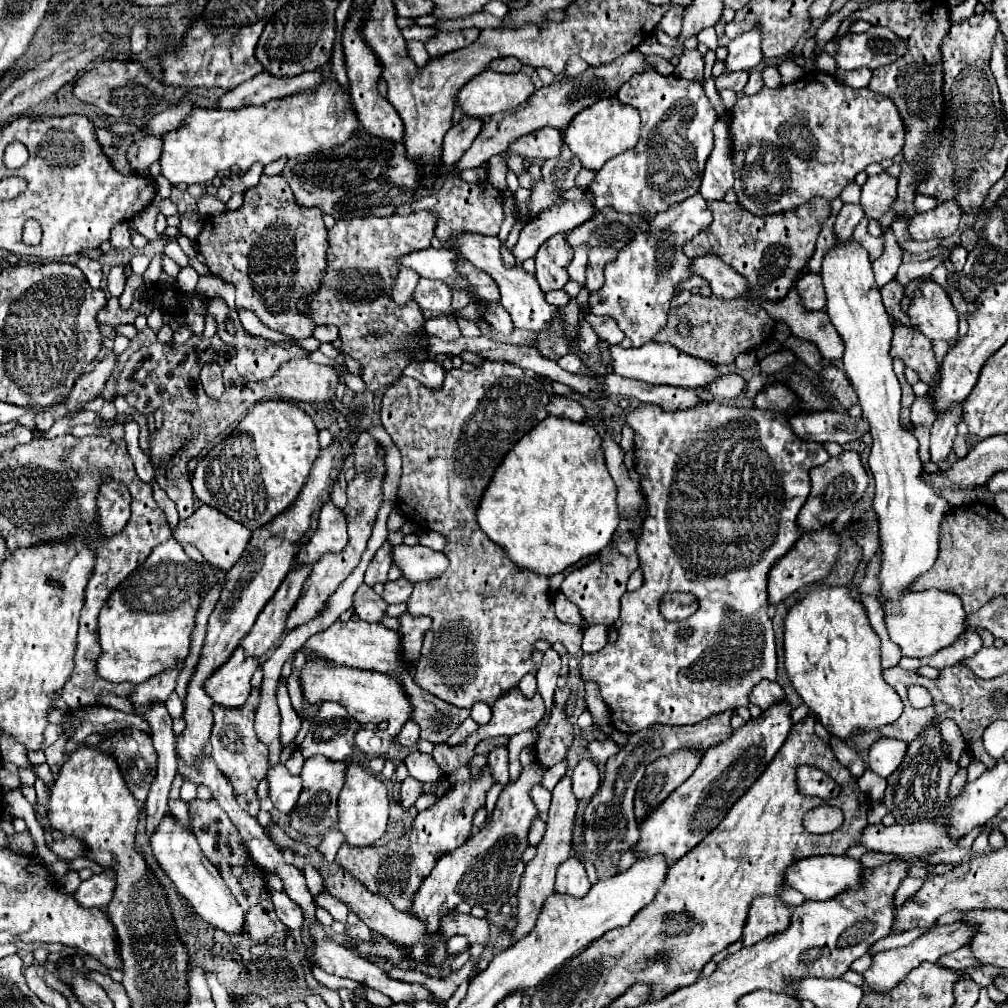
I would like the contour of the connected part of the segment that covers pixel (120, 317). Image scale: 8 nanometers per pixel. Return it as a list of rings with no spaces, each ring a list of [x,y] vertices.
[[[110,297],[108,303],[106,303],[106,307],[96,315],[96,323],[100,323],[100,325],[104,325],[104,323],[108,323],[108,325],[134,323],[134,319],[136,319],[138,313],[148,315],[148,313],[150,313],[150,307],[148,307],[146,303],[134,301],[128,311],[122,311],[120,305],[118,305],[118,299],[116,299],[116,297]]]

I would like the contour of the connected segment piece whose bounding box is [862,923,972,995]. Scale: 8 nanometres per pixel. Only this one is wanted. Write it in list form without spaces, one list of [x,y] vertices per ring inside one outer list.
[[[952,923],[952,925],[934,925],[932,929],[928,929],[924,935],[920,935],[916,941],[912,941],[906,947],[898,947],[898,949],[890,949],[890,951],[882,951],[876,953],[872,957],[872,965],[862,973],[864,977],[864,985],[862,991],[864,993],[878,993],[884,995],[890,989],[894,989],[912,969],[916,969],[920,963],[930,961],[930,963],[938,963],[940,955],[944,953],[952,953],[954,949],[964,947],[970,941],[970,933],[972,927],[964,925],[964,923]]]

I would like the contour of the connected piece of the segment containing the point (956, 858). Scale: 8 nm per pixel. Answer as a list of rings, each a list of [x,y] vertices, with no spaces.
[[[982,827],[973,829],[970,831],[970,833],[961,838],[959,844],[955,848],[945,851],[940,850],[935,854],[930,855],[930,857],[928,857],[927,863],[950,863],[956,866],[963,861],[968,860],[972,855],[971,848],[973,841],[977,838],[977,836],[980,834],[980,831],[982,830]]]

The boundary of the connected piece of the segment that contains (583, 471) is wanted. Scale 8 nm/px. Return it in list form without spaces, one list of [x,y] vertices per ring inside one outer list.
[[[550,415],[526,433],[494,471],[490,485],[480,497],[476,521],[488,539],[502,547],[516,567],[552,577],[578,563],[582,557],[600,553],[610,543],[612,533],[618,527],[616,493],[596,429],[586,423],[572,423],[566,417]]]

